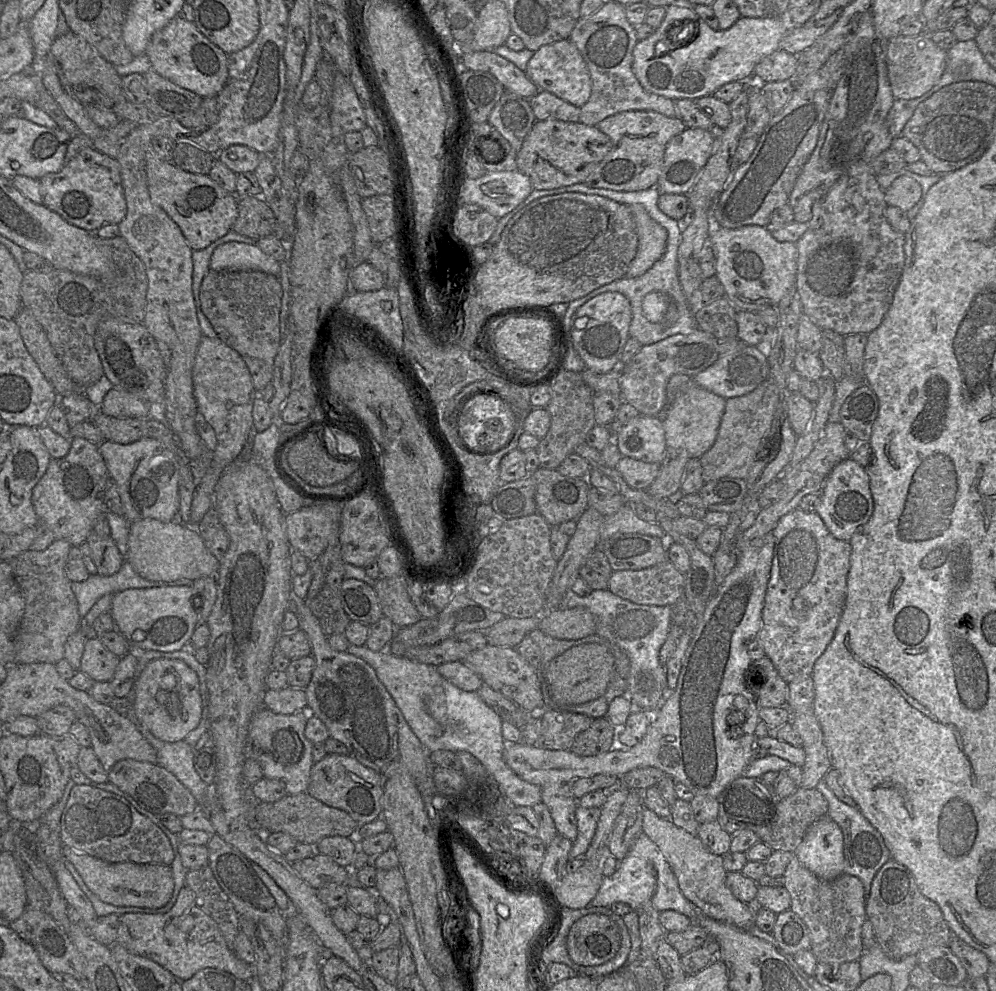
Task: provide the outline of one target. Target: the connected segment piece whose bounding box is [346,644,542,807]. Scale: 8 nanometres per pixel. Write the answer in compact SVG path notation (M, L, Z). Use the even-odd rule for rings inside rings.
M351 644L346 651L363 659L374 668L377 677L384 684L410 728L428 753L436 750L468 751L483 764L489 777L499 786L502 797L505 797L511 806L533 807L541 802L542 787L520 778L504 760L503 754L506 742L501 731L502 719L481 699L477 691L469 692L458 688L437 671L437 666L413 661L403 656L396 656L387 650L372 651L365 645Z

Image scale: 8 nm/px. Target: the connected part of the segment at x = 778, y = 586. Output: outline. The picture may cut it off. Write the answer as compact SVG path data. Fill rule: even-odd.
M799 507L782 516L772 534L775 547L757 639L779 675L790 683L811 676L816 660L834 636L846 599L851 546L848 541L836 539L819 514L804 512Z

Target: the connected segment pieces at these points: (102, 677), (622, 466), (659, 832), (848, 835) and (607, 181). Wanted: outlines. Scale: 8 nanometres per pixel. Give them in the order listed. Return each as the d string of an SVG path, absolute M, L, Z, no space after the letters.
M89 635L84 646L80 671L94 681L110 682L120 657L108 650L99 637Z
M623 456L615 468L631 488L646 491L656 479L660 466L659 463L648 463Z
M646 807L643 810L642 832L659 848L669 863L681 892L700 914L745 931L755 925L755 916L747 904L739 901L726 884L728 872L723 867L723 855L711 853L697 835L676 826L670 818L659 817Z
M822 779L815 787L827 800L827 815L841 828L843 834L844 873L858 877L864 887L865 897L871 890L871 883L878 870L891 858L879 831L853 806L840 801Z
M624 111L607 117L596 125L612 142L612 149L586 179L591 188L614 191L642 191L657 186L668 142L686 126L677 117L655 111Z

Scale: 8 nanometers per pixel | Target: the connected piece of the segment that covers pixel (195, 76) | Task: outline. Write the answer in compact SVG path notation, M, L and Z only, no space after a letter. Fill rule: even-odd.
M176 16L152 35L145 55L149 58L153 71L201 98L217 96L227 81L228 55L206 38L193 21Z

